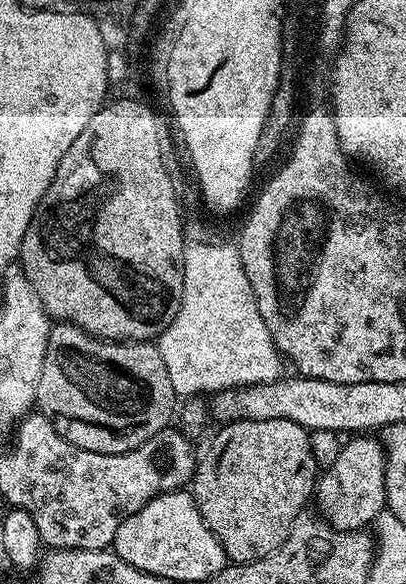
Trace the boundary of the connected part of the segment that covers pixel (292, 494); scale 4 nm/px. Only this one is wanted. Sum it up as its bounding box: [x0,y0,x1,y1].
[193,419,317,564]

